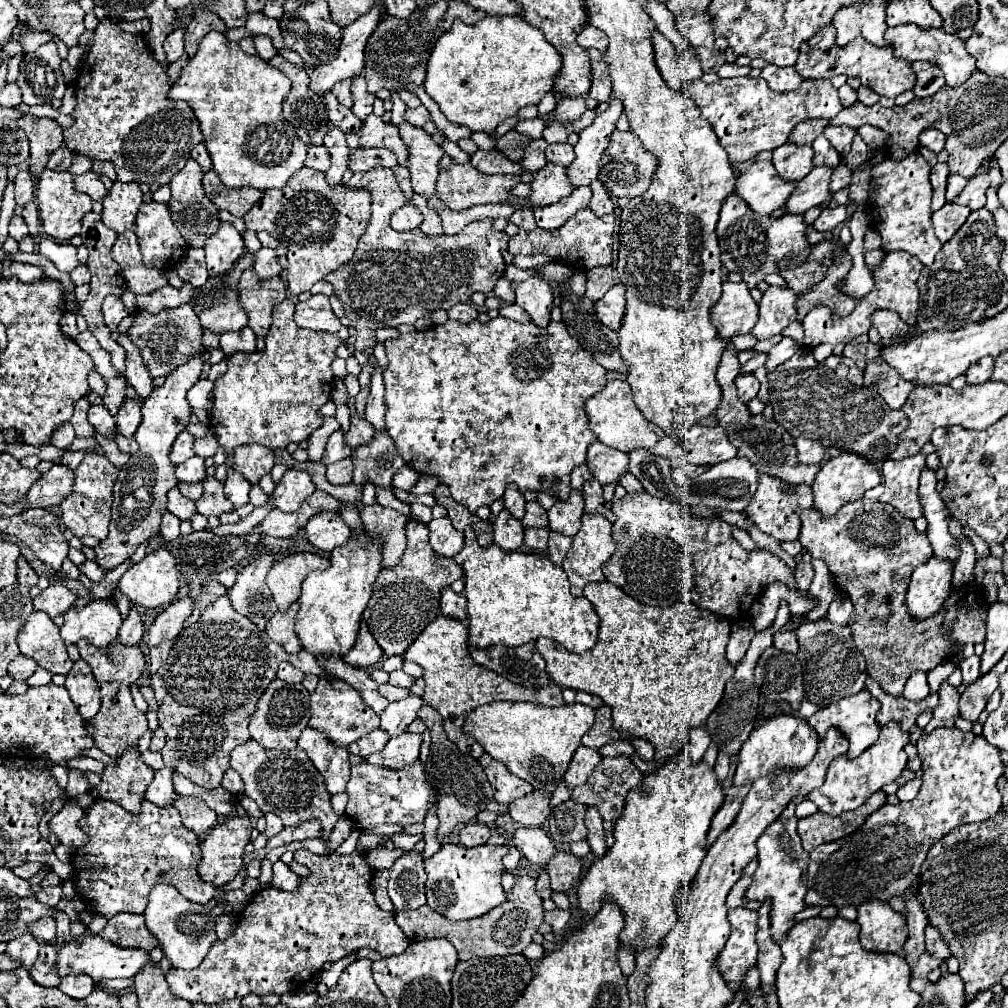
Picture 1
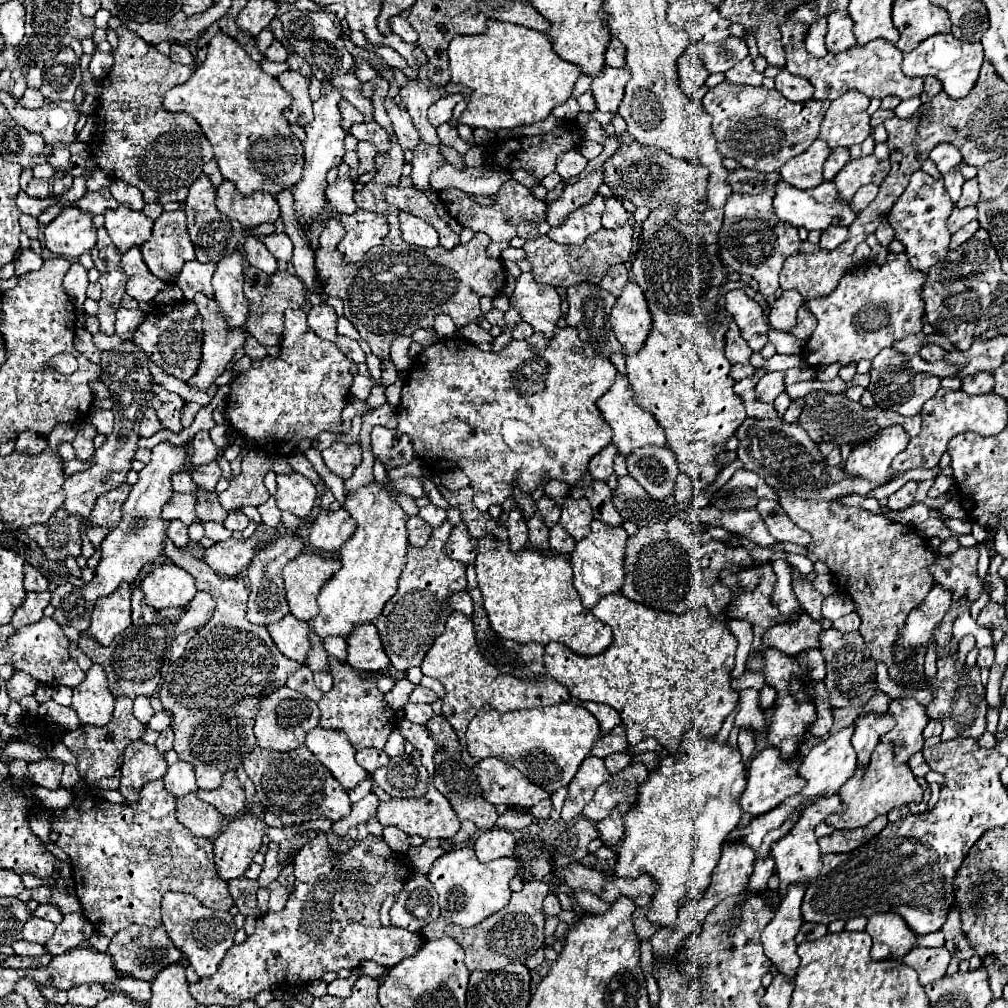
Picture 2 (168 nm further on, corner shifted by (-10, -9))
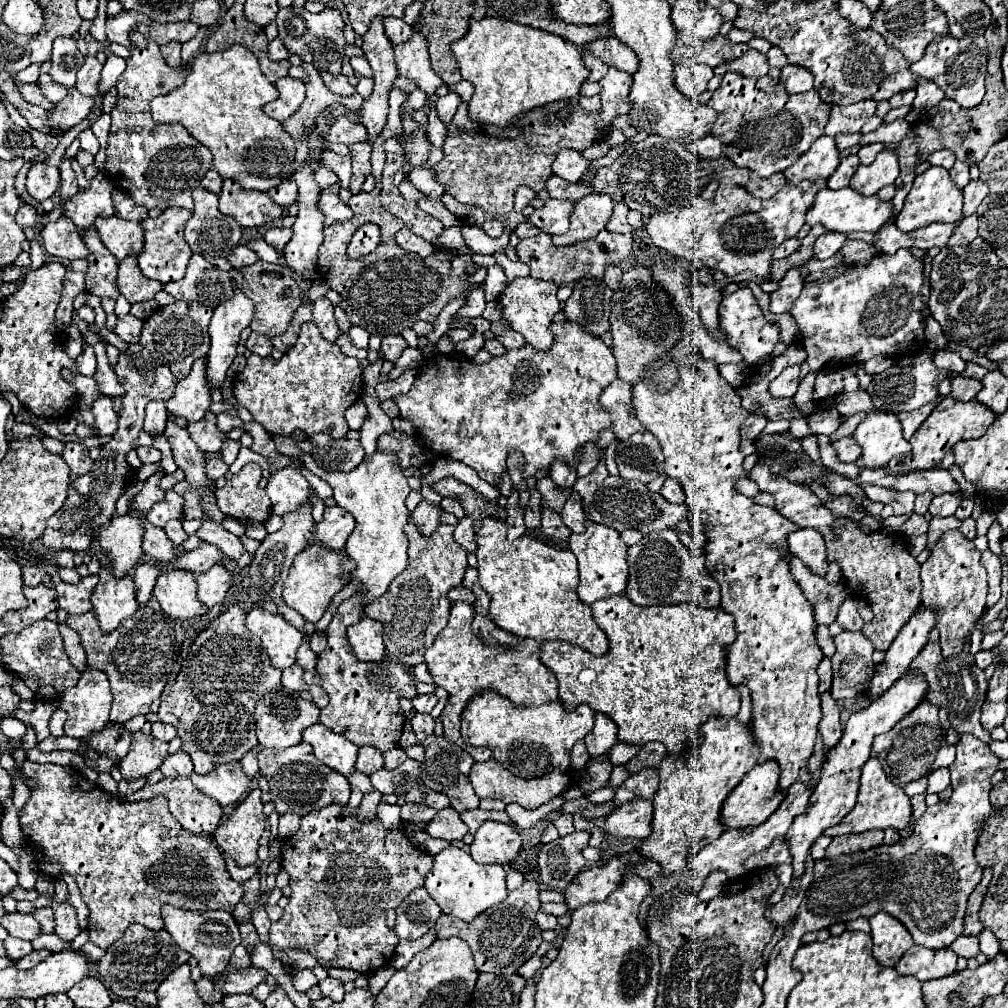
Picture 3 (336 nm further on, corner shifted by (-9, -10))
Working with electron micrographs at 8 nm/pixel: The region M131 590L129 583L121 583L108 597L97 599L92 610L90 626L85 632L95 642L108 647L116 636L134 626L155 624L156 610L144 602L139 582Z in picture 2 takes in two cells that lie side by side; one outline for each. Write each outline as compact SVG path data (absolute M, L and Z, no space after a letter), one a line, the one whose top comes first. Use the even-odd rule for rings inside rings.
M135 582L135 589L131 590L131 618L132 626L148 627L155 624L156 610L144 602L144 596L139 582Z
M121 583L114 593L97 599L85 633L108 647L116 636L131 626L131 588L129 583Z

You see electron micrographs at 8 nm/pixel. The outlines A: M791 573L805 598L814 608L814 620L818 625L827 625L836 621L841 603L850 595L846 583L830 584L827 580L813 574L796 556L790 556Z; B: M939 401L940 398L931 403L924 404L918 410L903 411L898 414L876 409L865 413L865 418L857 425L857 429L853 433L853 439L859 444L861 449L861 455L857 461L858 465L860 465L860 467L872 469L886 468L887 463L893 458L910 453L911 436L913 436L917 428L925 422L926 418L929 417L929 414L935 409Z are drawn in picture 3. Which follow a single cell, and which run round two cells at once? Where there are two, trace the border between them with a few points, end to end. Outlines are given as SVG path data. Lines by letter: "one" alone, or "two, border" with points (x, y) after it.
A: one
B: two, border (898, 414), (903, 435), (909, 441)

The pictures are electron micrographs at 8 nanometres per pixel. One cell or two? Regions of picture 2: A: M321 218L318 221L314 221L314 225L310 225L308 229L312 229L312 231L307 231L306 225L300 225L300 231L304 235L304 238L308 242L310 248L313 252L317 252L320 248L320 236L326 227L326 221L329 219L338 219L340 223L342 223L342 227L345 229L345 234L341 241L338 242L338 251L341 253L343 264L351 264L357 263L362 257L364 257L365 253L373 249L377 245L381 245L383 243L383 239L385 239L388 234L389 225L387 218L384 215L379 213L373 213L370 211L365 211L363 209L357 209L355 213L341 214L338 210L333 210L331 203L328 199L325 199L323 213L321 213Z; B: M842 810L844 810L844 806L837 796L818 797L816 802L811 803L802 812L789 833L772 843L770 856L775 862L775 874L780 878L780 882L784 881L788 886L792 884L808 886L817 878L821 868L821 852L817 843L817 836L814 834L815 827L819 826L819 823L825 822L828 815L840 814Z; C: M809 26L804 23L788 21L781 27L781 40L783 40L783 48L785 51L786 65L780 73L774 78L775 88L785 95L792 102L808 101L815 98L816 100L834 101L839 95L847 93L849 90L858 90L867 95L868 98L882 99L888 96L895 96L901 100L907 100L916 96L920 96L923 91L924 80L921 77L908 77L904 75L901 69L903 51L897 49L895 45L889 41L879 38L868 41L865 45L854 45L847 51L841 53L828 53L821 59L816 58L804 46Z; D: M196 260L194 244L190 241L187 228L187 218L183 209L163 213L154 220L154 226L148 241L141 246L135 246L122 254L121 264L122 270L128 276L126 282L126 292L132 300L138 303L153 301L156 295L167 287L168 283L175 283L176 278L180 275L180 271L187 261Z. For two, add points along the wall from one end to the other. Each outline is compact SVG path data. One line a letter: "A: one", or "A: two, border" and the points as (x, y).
A: one
B: one
C: two, border (785, 67), (789, 72), (803, 76), (813, 86), (813, 97)
D: two, border (139, 246), (140, 254), (147, 268), (166, 284)

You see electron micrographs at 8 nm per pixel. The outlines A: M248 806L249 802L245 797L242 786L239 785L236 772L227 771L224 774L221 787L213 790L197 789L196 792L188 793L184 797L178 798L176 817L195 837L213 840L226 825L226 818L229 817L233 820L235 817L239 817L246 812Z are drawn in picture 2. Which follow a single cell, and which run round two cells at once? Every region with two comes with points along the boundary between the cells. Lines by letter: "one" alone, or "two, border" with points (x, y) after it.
A: two, border (195, 792), (199, 798), (209, 802), (225, 818)

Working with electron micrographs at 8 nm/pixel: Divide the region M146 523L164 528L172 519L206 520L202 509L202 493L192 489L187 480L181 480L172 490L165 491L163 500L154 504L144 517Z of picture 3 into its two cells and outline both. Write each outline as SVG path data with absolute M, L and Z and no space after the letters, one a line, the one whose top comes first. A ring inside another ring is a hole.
M181 480L173 486L172 490L183 498L183 519L186 520L206 520L205 513L202 509L202 493L192 489L187 480Z
M174 490L165 491L163 500L154 504L150 511L145 515L146 523L153 524L158 528L164 528L165 524L172 519L183 519L184 501Z

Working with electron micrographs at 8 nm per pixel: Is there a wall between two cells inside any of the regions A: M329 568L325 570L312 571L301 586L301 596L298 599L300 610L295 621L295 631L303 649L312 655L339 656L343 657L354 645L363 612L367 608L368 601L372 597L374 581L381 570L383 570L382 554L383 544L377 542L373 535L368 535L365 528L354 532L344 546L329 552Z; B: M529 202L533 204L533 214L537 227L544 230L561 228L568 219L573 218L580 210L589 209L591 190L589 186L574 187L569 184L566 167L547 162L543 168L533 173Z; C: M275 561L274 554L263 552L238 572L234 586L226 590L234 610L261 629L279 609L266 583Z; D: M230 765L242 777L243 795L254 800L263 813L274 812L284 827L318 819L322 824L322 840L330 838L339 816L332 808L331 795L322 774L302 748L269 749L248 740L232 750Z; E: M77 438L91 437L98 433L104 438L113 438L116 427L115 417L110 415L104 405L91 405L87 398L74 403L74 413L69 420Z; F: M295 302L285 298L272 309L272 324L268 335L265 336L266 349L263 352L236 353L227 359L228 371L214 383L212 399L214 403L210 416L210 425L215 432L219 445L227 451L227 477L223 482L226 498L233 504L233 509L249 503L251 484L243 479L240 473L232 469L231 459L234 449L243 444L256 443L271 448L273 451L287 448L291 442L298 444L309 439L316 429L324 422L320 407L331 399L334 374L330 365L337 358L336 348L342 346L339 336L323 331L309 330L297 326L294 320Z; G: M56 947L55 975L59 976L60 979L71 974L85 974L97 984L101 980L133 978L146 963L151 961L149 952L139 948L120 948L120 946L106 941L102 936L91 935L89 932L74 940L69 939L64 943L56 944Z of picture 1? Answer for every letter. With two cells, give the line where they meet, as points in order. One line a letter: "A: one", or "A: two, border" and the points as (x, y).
A: one
B: two, border (575, 187), (557, 201), (548, 202), (545, 205), (534, 208)
C: one
D: one
E: two, border (90, 404), (86, 416), (95, 432)
F: one
G: one

